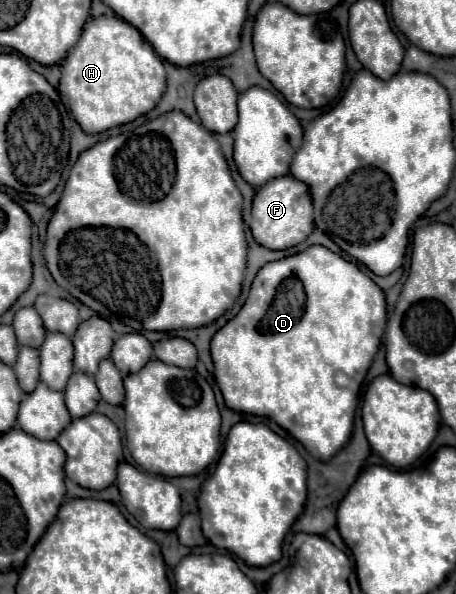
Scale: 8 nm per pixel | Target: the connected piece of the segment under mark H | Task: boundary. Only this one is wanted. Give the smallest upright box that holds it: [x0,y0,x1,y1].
[59,17,165,133]

